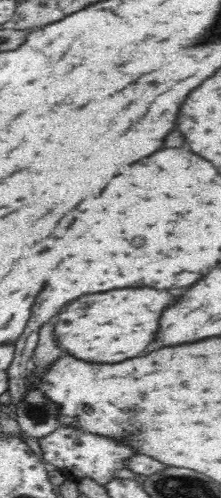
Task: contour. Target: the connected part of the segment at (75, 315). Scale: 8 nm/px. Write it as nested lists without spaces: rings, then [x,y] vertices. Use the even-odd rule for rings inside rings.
[[[132,288],[120,292],[104,292],[80,296],[66,304],[56,316],[56,342],[70,356],[96,364],[116,364],[136,358],[152,342],[152,332],[160,320],[160,312],[172,304],[174,296],[154,288]]]

